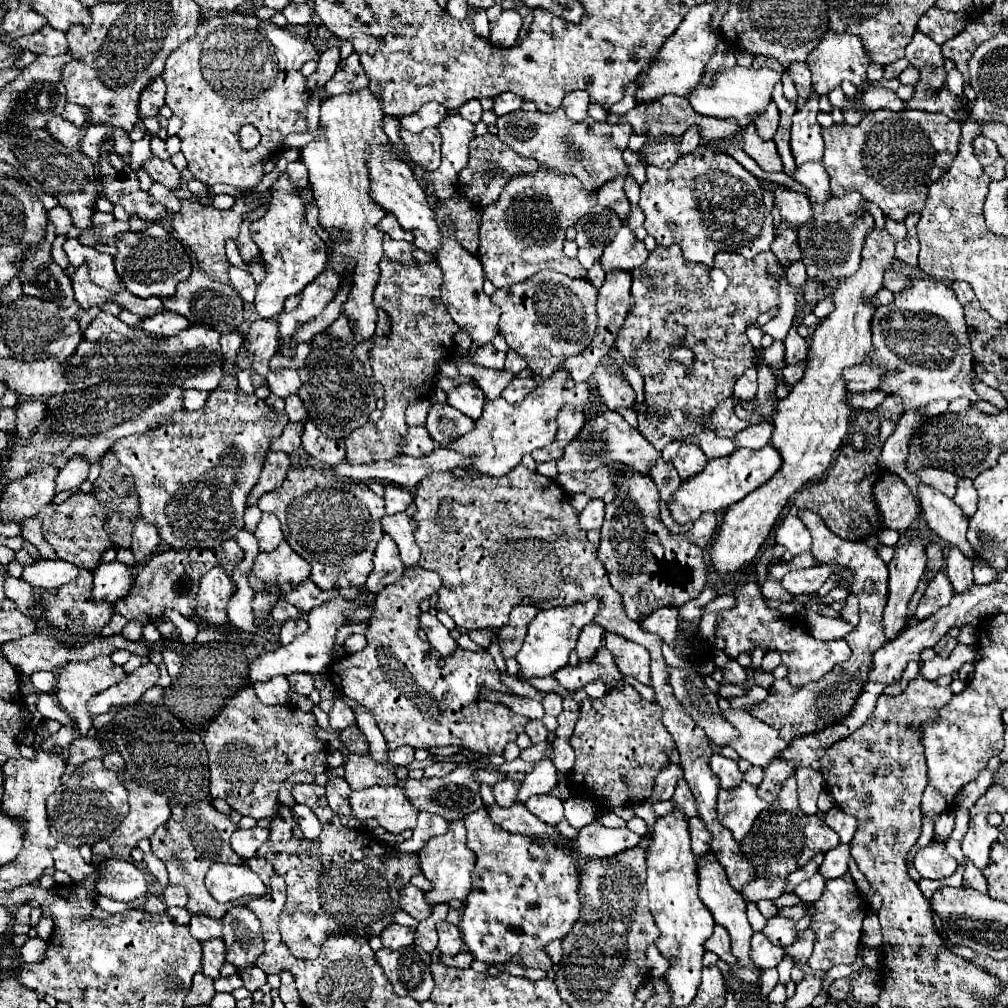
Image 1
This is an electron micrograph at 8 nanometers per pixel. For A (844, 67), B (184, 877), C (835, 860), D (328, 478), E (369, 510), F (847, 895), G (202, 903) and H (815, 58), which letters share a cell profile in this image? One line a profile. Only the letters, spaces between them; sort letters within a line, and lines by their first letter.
A H
B G
C
D E
F

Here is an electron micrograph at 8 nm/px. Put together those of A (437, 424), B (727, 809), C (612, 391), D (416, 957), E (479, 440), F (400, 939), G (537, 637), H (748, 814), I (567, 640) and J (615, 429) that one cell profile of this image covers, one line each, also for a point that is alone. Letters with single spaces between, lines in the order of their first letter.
A
B H
C
D
E
F
G I
J

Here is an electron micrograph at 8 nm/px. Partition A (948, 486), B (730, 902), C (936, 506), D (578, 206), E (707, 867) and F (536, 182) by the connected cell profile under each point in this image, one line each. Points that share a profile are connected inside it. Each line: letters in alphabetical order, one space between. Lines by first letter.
A
B E
C
D F

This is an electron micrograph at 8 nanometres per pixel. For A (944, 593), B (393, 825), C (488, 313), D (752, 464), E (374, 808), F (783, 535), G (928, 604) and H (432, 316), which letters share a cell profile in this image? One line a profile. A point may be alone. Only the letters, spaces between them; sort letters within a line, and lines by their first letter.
A G
B E
C
D
F
H

